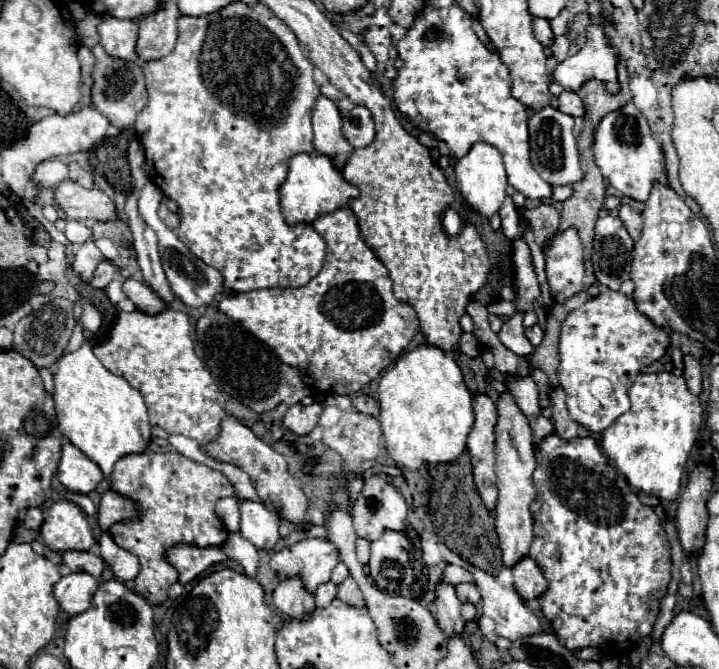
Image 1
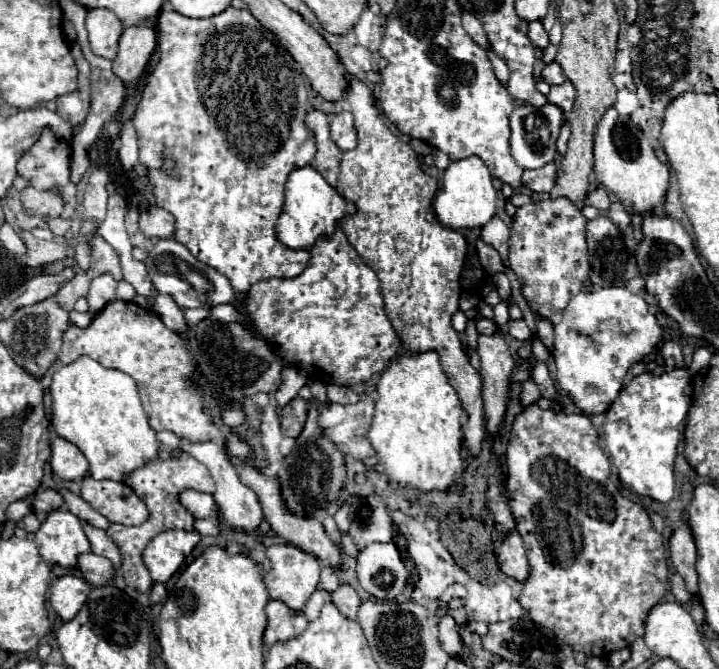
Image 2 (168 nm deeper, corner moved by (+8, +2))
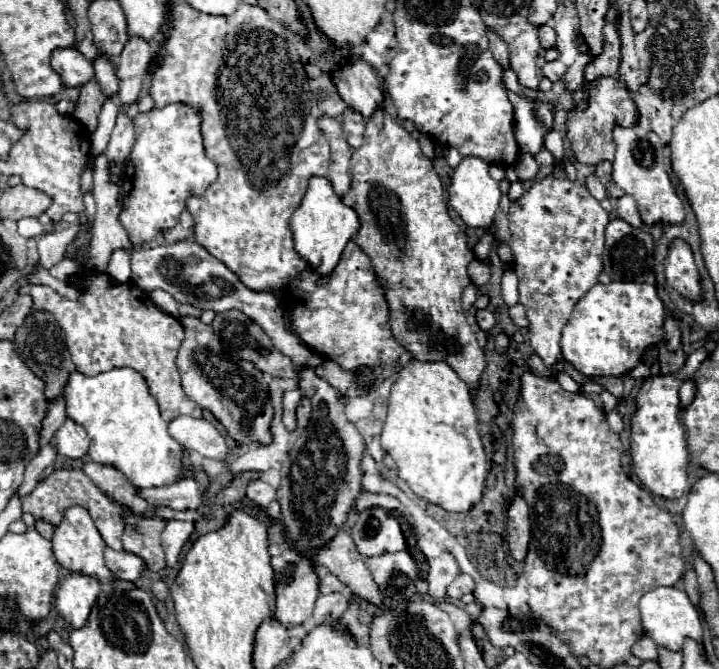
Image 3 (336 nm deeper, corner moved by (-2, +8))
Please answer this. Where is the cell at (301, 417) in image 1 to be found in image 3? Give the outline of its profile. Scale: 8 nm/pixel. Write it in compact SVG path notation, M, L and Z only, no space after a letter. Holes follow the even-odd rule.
M302 399L300 405L298 405L298 411L296 411L296 417L298 417L298 427L304 429L310 421L310 413L312 413L312 405L310 405L310 399Z

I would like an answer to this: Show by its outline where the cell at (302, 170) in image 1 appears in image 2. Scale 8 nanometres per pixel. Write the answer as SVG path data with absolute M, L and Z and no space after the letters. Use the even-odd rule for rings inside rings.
M296 167L286 181L284 189L284 207L276 225L276 237L292 249L310 249L320 235L332 235L340 219L348 213L354 213L356 207L352 201L344 199L328 181L312 167Z

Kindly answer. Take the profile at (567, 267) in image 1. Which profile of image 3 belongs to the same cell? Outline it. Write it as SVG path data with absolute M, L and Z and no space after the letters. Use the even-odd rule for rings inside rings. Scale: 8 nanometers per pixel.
M548 175L540 181L534 181L532 187L520 199L510 203L508 219L512 233L508 245L514 253L514 271L518 275L520 303L526 307L526 317L530 321L530 345L540 355L544 365L552 367L552 363L560 357L560 333L572 315L574 305L586 295L590 287L598 283L598 275L602 273L604 229L606 223L610 223L610 213L602 209L602 205L588 193L582 183Z

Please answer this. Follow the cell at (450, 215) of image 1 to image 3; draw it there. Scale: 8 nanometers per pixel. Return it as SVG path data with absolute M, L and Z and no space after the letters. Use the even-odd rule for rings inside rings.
M464 157L458 169L452 175L452 183L448 189L448 201L454 207L454 211L462 217L462 221L468 227L490 227L494 221L494 213L498 209L500 201L500 185L488 175L488 163L478 157Z

